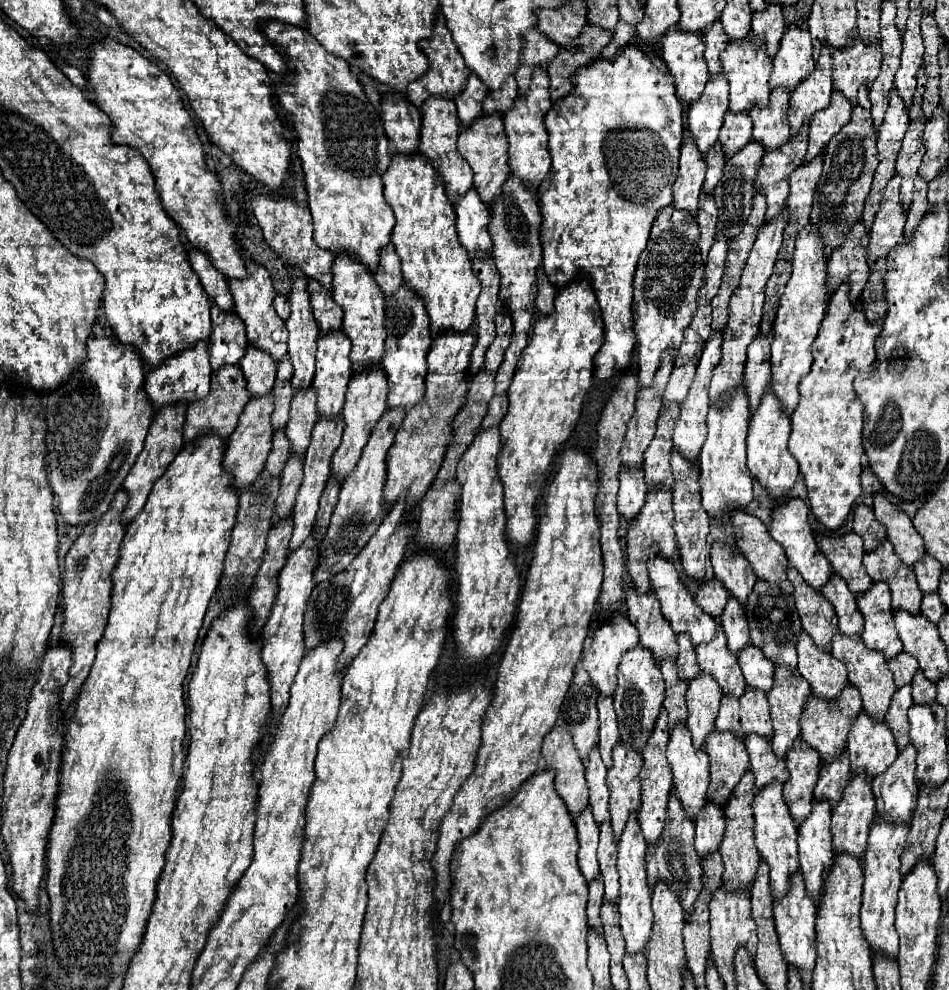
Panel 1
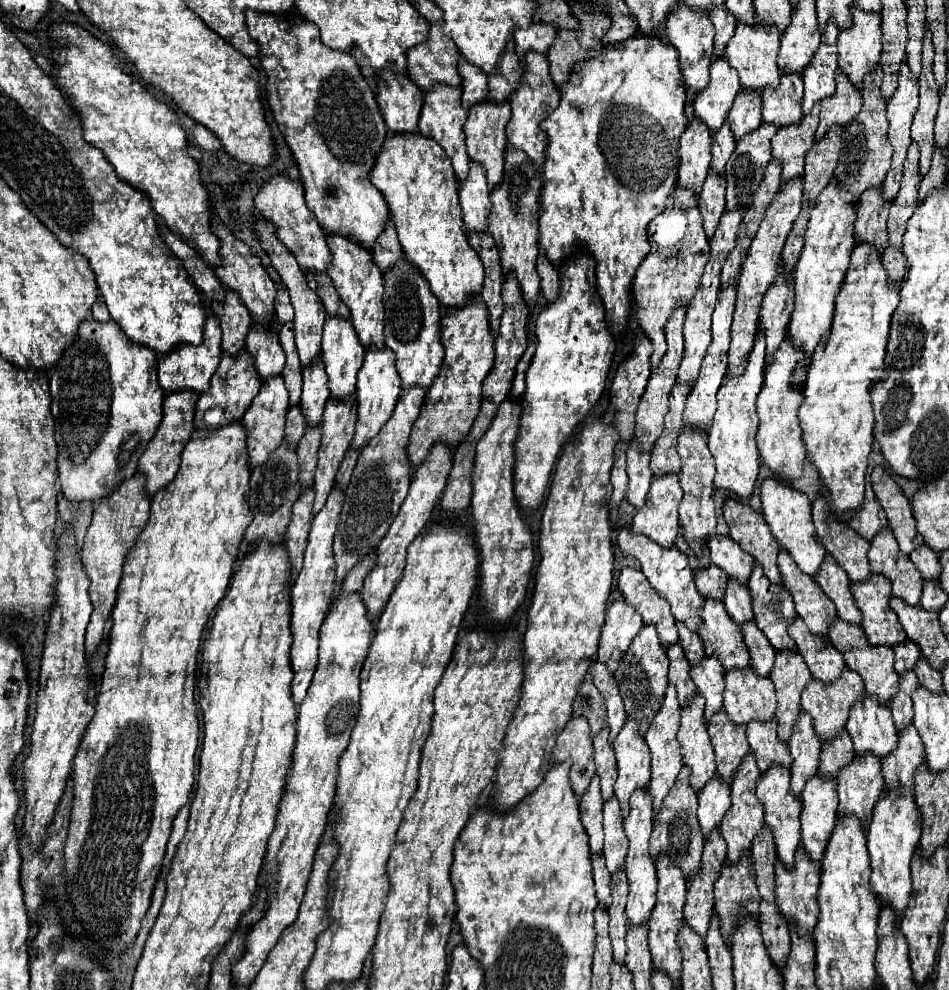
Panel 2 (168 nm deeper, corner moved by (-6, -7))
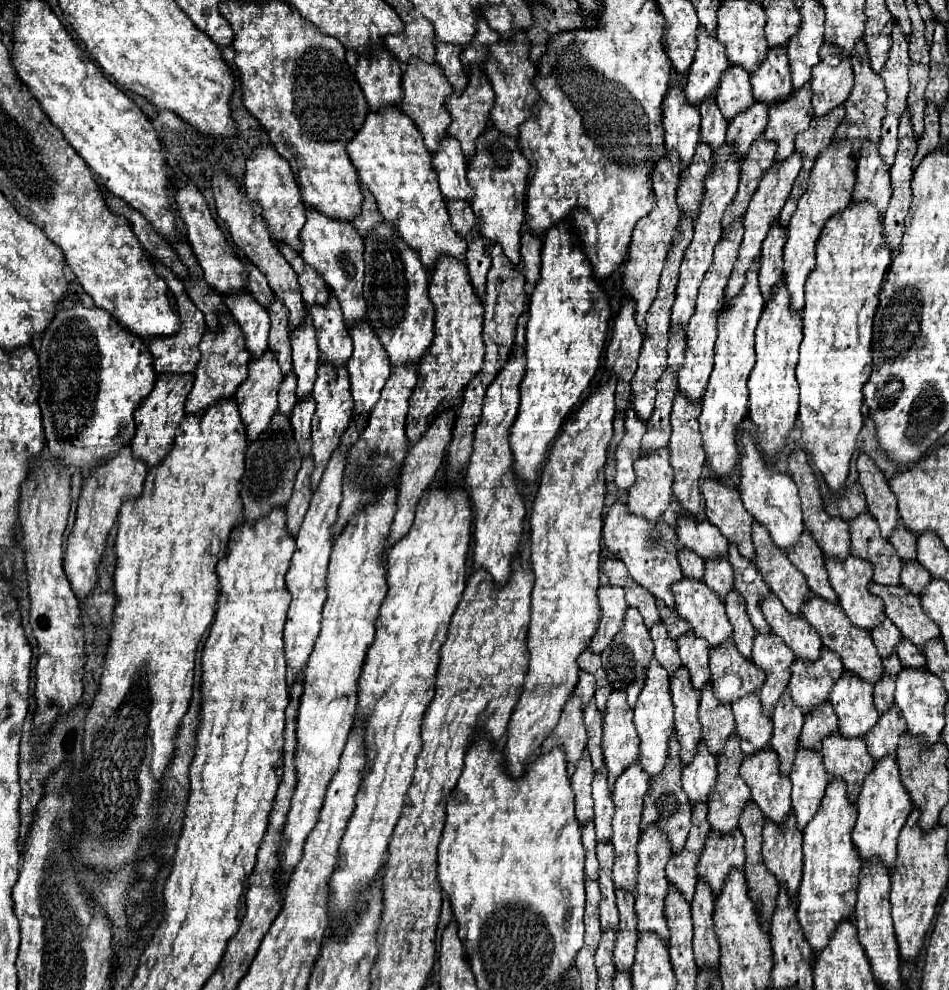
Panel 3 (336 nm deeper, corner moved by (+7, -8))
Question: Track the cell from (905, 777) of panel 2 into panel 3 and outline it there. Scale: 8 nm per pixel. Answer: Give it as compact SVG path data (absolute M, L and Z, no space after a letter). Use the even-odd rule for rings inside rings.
M892 706L886 714L880 716L878 724L870 730L870 736L866 736L866 746L874 762L878 762L884 756L896 756L898 740L906 732L906 722L902 720L902 714L896 706Z

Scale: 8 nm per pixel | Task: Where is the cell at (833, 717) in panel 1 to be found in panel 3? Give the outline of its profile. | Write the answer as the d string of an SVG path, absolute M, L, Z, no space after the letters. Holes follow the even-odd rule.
M828 648L822 650L818 662L808 662L796 658L792 664L792 678L790 678L790 696L794 706L802 708L804 714L814 712L822 704L828 702L830 688L840 680L844 674L842 660L836 652Z

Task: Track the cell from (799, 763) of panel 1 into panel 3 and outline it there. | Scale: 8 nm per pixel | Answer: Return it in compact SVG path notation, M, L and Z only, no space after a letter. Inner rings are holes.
M784 692L772 712L774 722L774 736L772 736L772 748L780 758L780 772L782 776L788 776L796 758L798 750L798 738L804 724L804 714L800 708L794 708L790 694Z

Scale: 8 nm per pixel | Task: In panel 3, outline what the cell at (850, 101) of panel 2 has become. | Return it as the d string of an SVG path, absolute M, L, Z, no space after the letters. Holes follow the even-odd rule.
M824 44L820 48L820 64L812 70L812 108L814 116L842 106L852 92L852 66L838 48Z

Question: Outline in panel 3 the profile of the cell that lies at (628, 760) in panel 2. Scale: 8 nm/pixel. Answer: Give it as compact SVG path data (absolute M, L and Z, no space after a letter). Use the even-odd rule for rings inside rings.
M612 692L608 712L604 716L602 752L608 768L608 784L614 788L616 778L632 764L638 762L638 734L632 724L632 710L622 692Z

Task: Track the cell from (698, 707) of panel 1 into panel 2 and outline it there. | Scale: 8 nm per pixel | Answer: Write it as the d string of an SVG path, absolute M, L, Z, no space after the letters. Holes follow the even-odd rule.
M703 657L703 663L691 667L691 679L697 685L697 691L707 699L705 719L711 719L723 707L723 675L725 669L715 657Z

